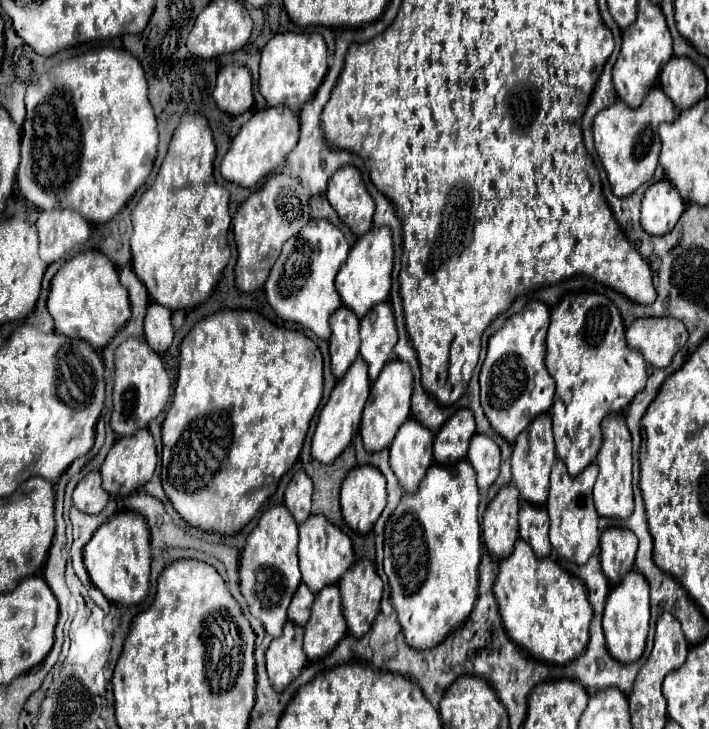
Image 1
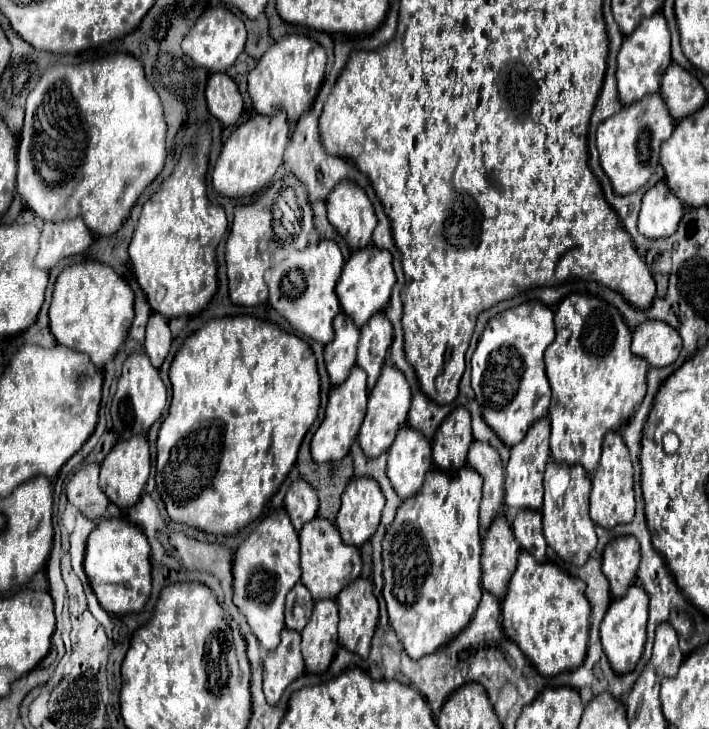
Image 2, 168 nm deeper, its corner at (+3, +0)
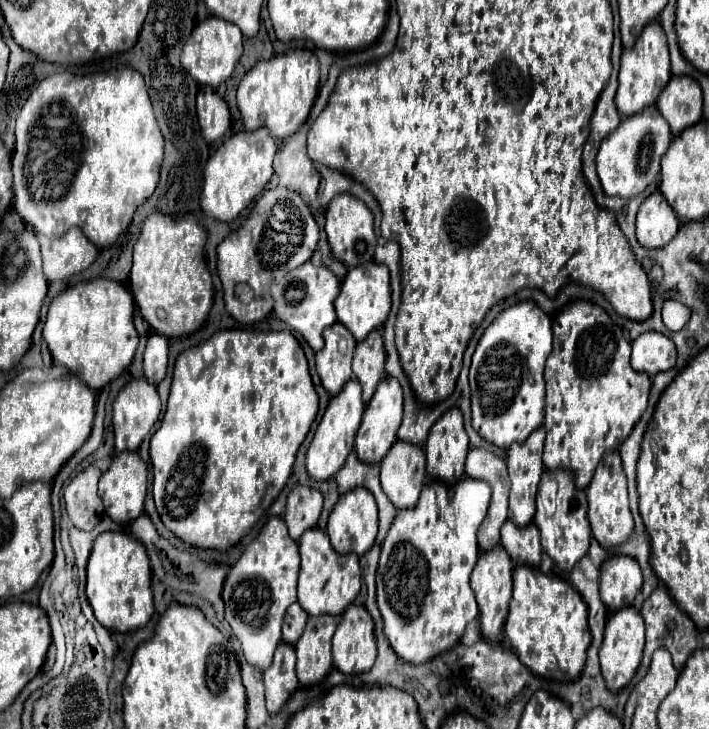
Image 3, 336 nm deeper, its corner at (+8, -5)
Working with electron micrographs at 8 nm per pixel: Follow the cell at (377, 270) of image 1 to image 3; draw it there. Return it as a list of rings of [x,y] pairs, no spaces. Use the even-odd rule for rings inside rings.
[[[369,263],[349,269],[347,277],[341,283],[341,291],[335,301],[335,311],[337,311],[337,319],[355,335],[355,339],[363,341],[373,329],[383,327],[389,309],[391,309],[391,287],[389,287],[387,265]]]

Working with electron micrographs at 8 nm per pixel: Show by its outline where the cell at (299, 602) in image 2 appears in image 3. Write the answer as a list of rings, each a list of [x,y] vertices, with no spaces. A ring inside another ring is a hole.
[[[293,603],[283,619],[283,641],[289,645],[295,645],[295,641],[301,637],[305,623],[307,623],[307,613],[305,609],[301,609],[299,603]]]

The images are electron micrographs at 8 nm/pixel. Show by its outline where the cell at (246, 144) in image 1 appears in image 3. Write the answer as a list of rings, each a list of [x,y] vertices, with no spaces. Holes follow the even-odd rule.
[[[267,129],[241,131],[229,137],[205,165],[205,185],[201,191],[201,209],[219,219],[233,221],[239,213],[265,189],[273,175],[273,159],[277,153],[277,141],[269,137]]]

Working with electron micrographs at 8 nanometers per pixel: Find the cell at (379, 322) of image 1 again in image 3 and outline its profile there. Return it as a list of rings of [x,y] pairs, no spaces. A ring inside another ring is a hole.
[[[381,331],[369,333],[365,341],[357,343],[355,355],[353,355],[353,375],[363,387],[363,401],[369,403],[377,383],[381,381],[383,373],[383,363],[385,363],[385,347],[383,347],[383,337]]]

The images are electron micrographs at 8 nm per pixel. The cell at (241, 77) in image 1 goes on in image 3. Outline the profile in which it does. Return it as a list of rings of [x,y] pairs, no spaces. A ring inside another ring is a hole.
[[[201,87],[197,93],[197,119],[207,143],[213,143],[225,135],[231,125],[231,113],[227,103],[215,89]]]

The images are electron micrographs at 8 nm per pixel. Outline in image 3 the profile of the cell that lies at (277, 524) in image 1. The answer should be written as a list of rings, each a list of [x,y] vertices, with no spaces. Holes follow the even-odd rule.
[[[271,517],[259,531],[259,535],[245,547],[225,579],[225,619],[239,639],[247,661],[261,671],[271,665],[273,651],[281,641],[283,615],[287,607],[297,601],[297,573],[297,541],[289,537],[283,517]]]

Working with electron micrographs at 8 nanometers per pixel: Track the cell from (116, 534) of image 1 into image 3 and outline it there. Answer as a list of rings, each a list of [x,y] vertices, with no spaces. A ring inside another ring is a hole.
[[[105,531],[97,537],[87,565],[87,599],[97,621],[107,629],[131,631],[143,627],[153,615],[151,565],[145,547],[127,531]]]

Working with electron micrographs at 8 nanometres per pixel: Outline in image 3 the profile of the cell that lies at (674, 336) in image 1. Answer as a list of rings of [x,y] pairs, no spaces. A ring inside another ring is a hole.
[[[657,331],[643,333],[631,343],[631,347],[633,347],[631,365],[637,371],[655,375],[675,365],[675,359],[677,359],[675,343],[663,333],[657,333]]]

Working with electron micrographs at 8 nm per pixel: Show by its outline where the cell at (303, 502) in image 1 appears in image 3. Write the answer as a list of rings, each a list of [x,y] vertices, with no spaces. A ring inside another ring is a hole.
[[[295,485],[293,491],[287,497],[285,505],[285,523],[289,527],[289,535],[297,541],[305,529],[311,529],[317,525],[319,513],[321,513],[323,497],[317,489]]]

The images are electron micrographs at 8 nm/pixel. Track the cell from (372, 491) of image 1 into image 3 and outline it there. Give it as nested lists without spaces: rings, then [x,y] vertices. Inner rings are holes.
[[[351,489],[349,493],[341,495],[329,515],[327,535],[337,553],[367,553],[377,537],[377,505],[373,501],[373,495],[367,489]]]

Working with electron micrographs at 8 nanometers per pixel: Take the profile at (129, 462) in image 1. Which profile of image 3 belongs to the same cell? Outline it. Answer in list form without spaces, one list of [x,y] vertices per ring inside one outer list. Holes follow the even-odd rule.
[[[137,451],[117,453],[99,481],[99,497],[103,499],[105,513],[117,523],[131,523],[143,513],[145,493],[147,493],[147,467],[141,461],[139,453]]]

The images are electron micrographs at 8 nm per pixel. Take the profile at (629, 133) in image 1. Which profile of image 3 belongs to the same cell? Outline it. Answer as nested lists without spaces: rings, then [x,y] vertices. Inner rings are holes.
[[[653,105],[645,107],[641,113],[635,113],[633,117],[623,119],[615,133],[601,141],[599,153],[595,157],[597,175],[603,191],[609,197],[635,197],[637,193],[641,193],[659,175],[659,163],[661,157],[667,153],[669,143],[671,129]]]

